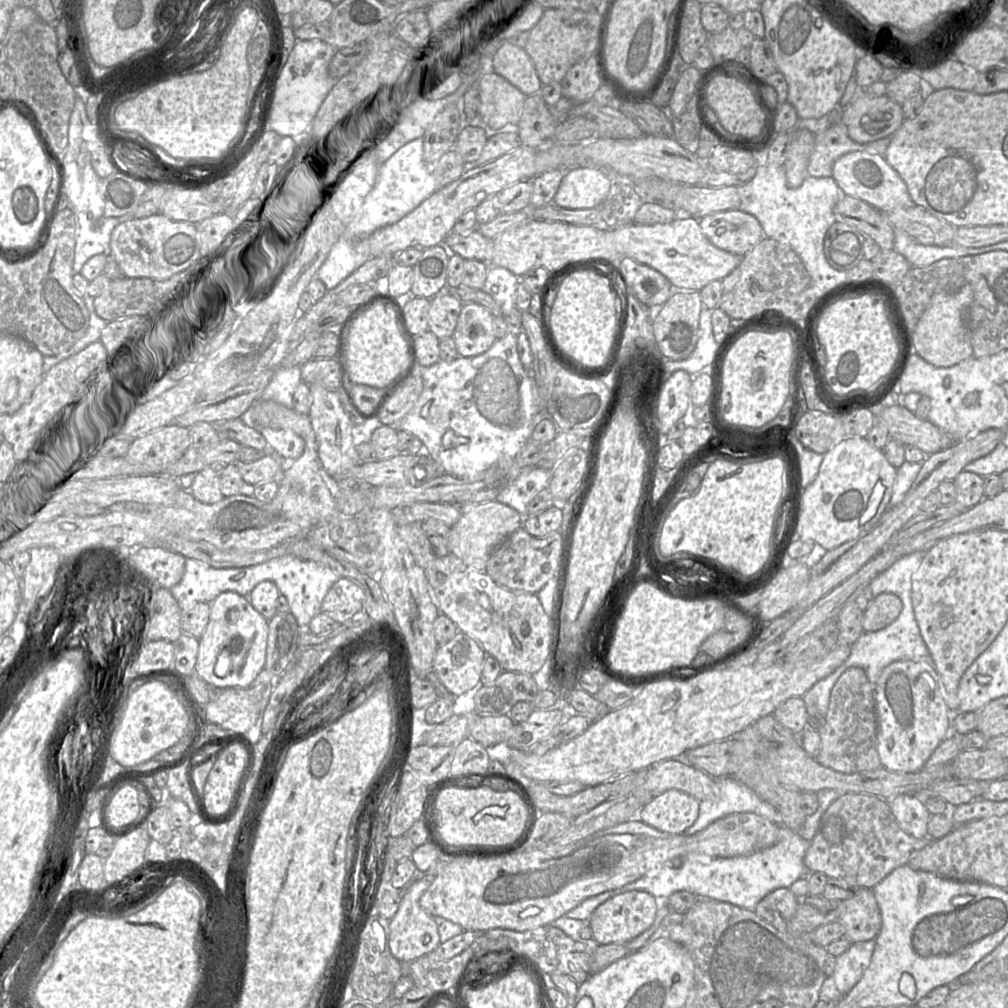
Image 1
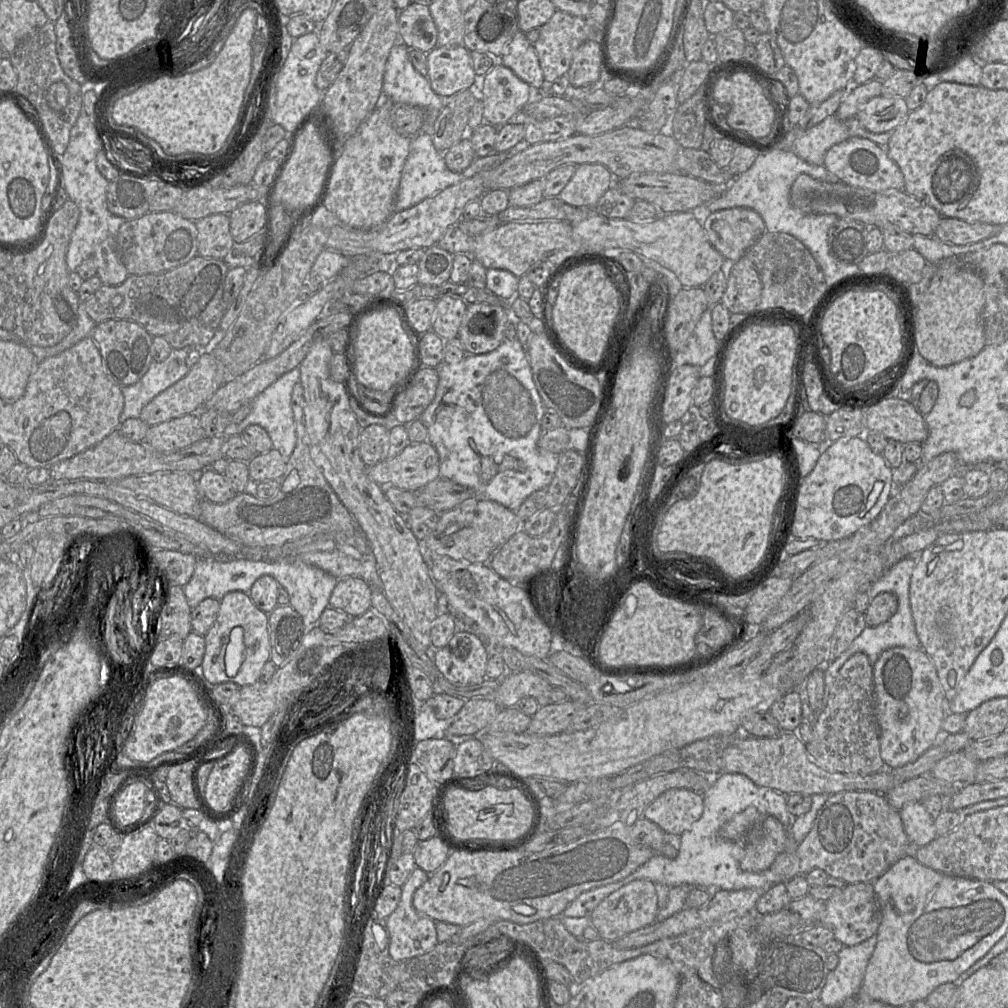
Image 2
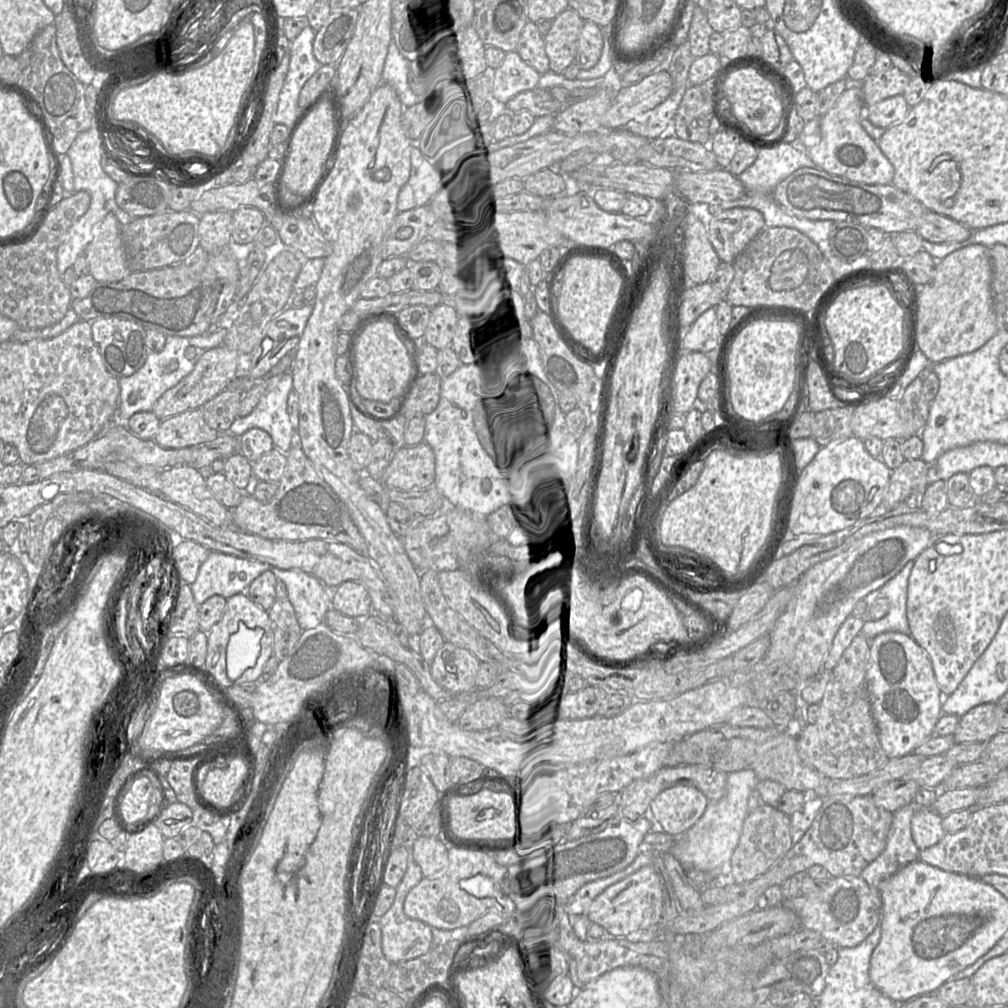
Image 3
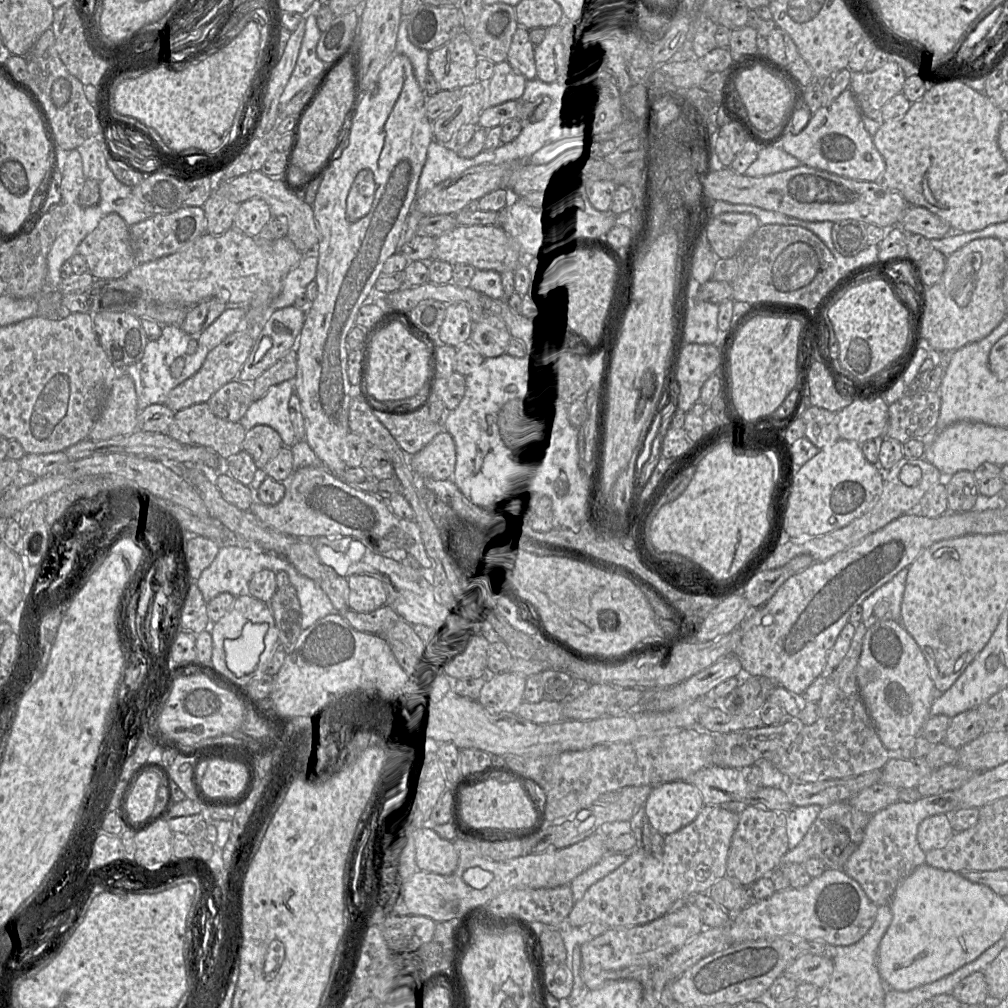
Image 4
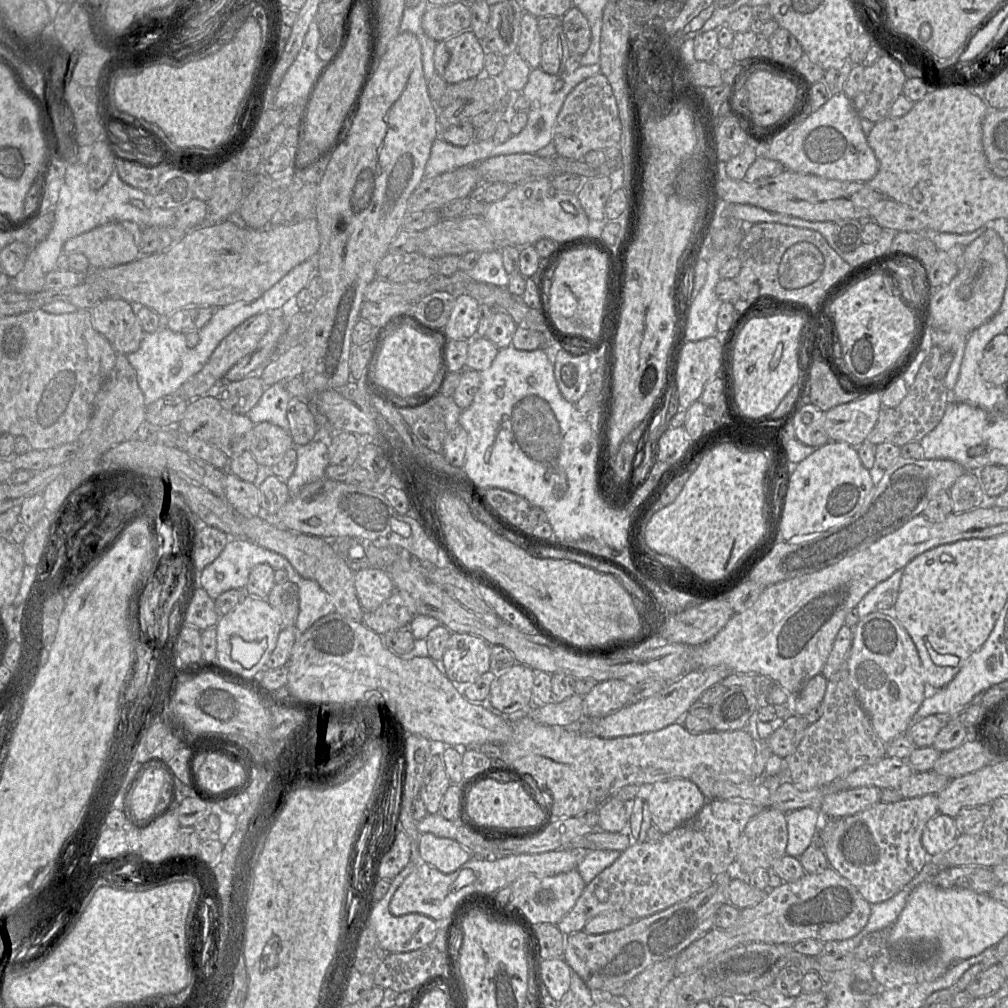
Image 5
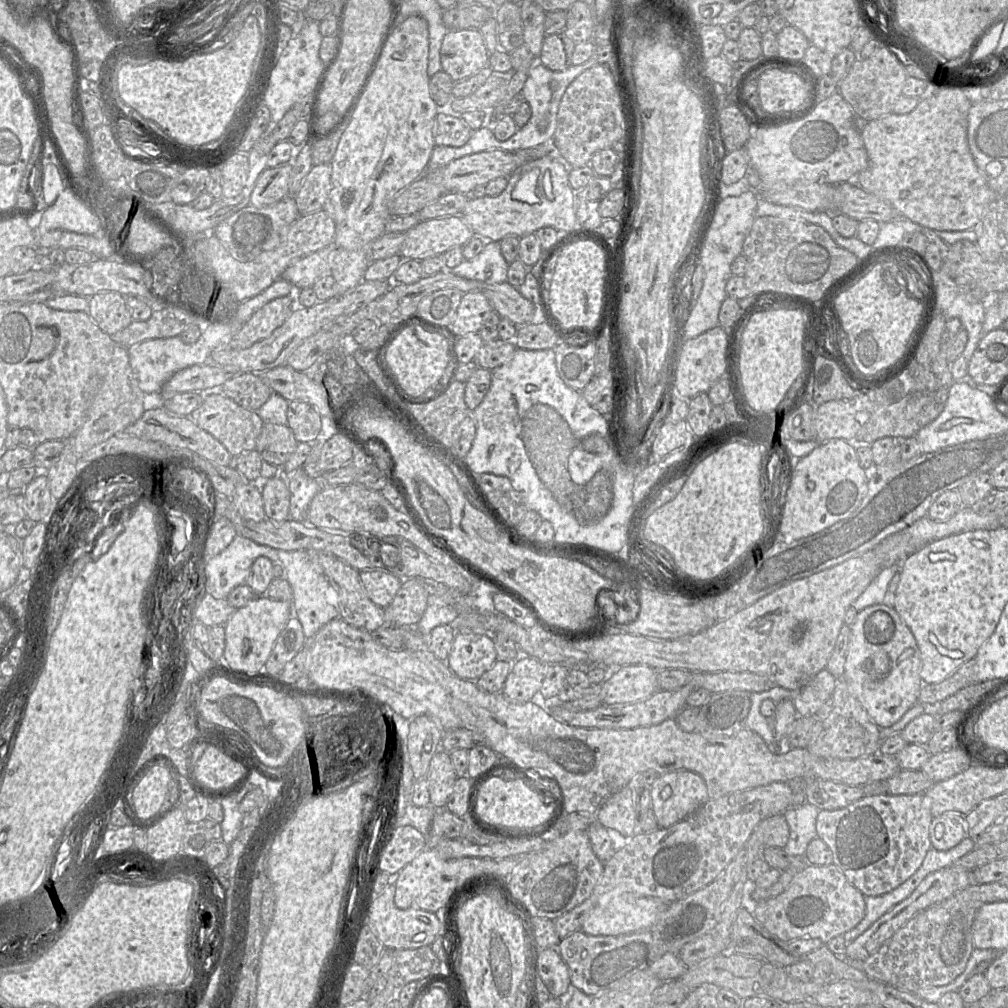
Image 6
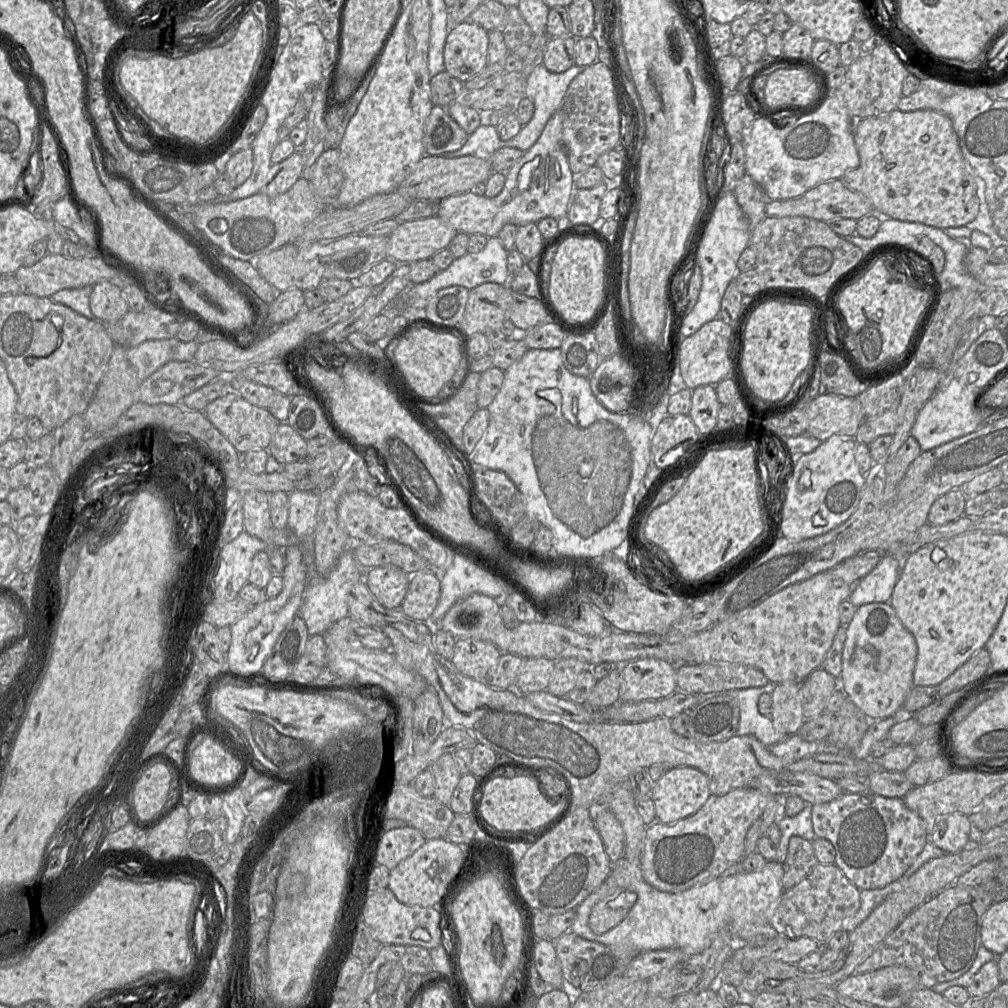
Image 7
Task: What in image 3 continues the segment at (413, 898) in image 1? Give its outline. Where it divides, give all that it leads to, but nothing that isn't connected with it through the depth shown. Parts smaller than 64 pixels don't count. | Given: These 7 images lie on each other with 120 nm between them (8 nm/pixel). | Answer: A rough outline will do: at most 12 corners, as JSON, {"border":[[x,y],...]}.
{"border":[[407,850],[394,901],[379,918],[383,954],[391,963],[433,946],[432,928],[408,917],[403,903],[423,878]]}

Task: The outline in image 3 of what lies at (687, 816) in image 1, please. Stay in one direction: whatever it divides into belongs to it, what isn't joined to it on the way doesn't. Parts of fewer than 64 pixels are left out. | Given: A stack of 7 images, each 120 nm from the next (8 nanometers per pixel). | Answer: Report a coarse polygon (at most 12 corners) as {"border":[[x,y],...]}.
{"border":[[697,788],[660,792],[645,815],[652,830],[679,837],[703,815]]}

